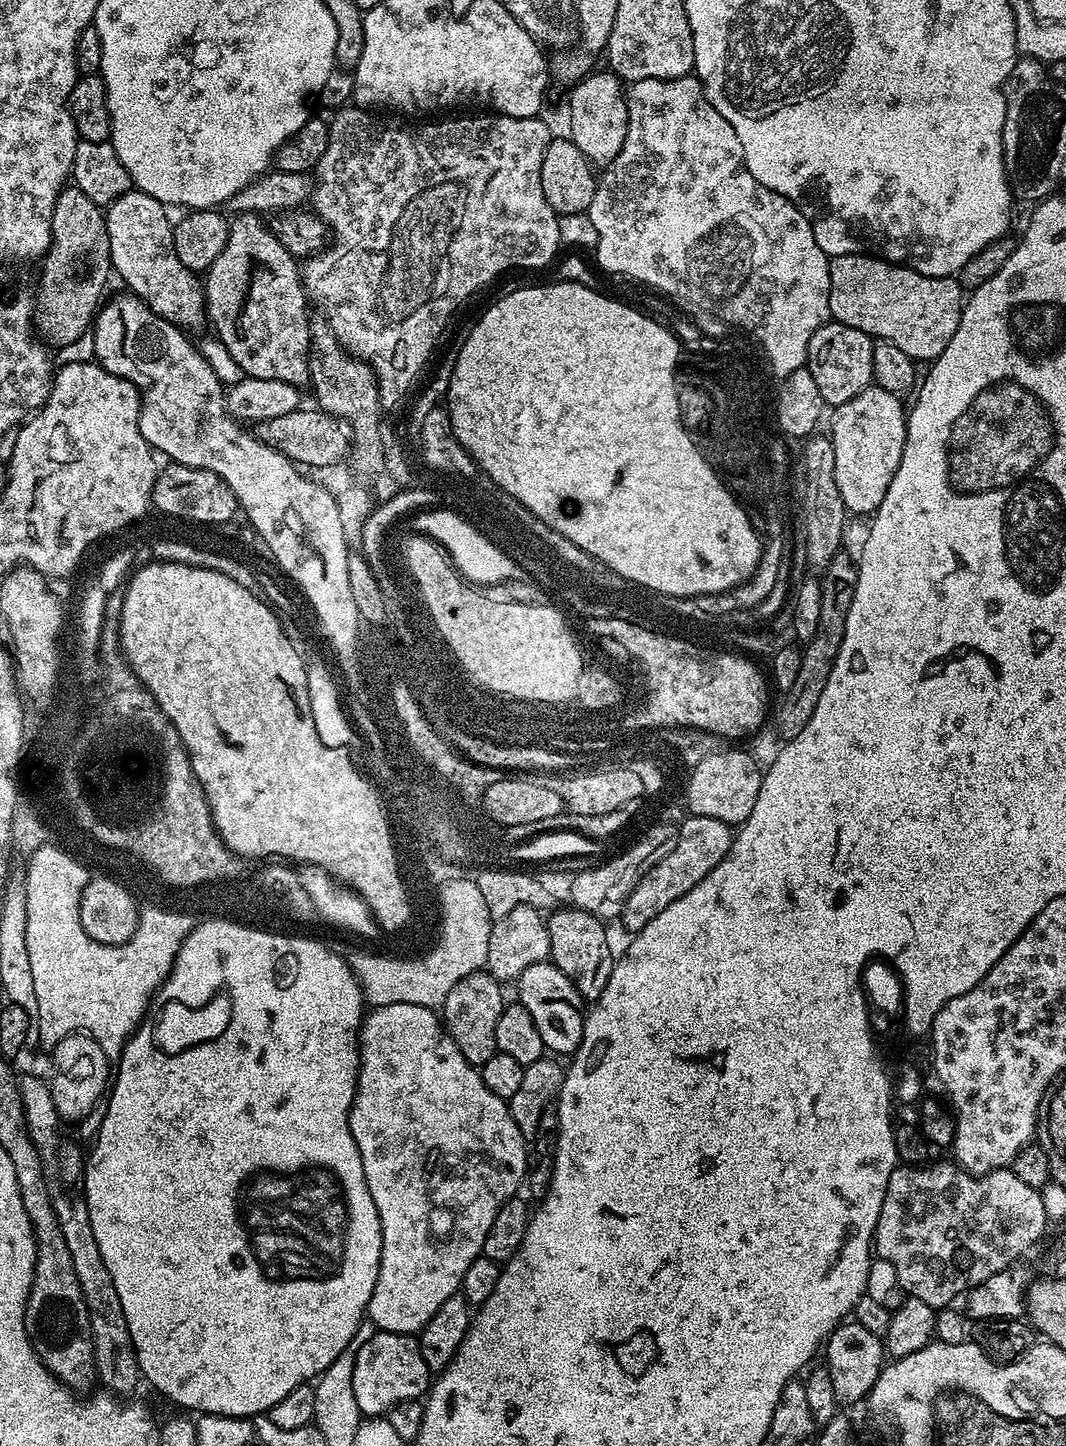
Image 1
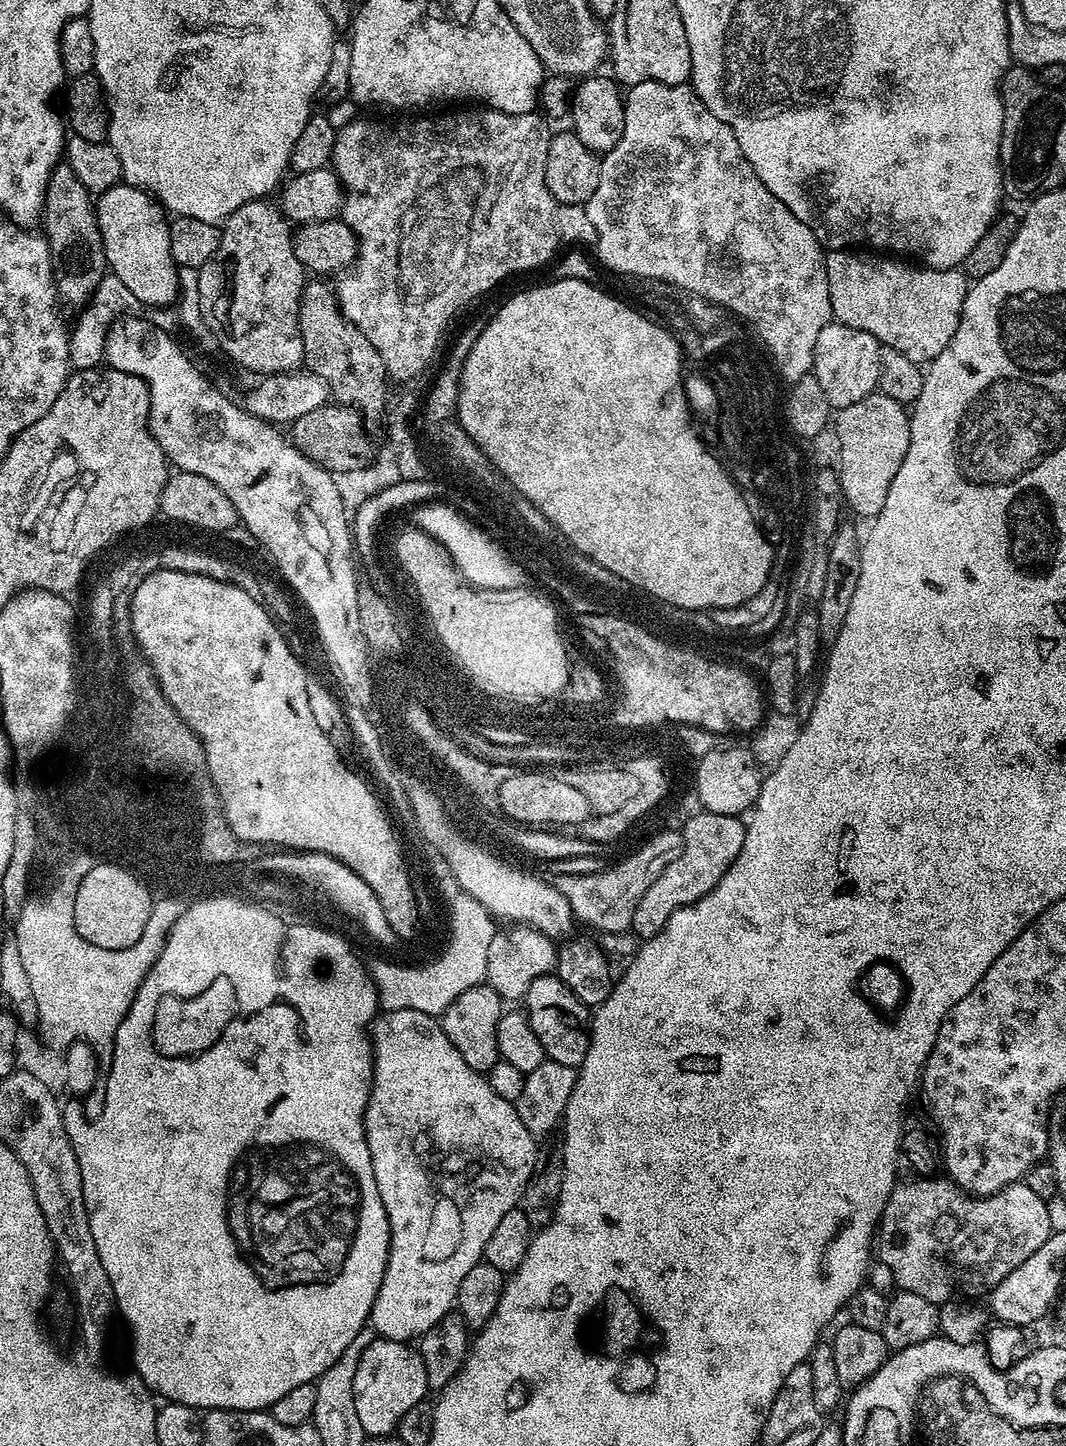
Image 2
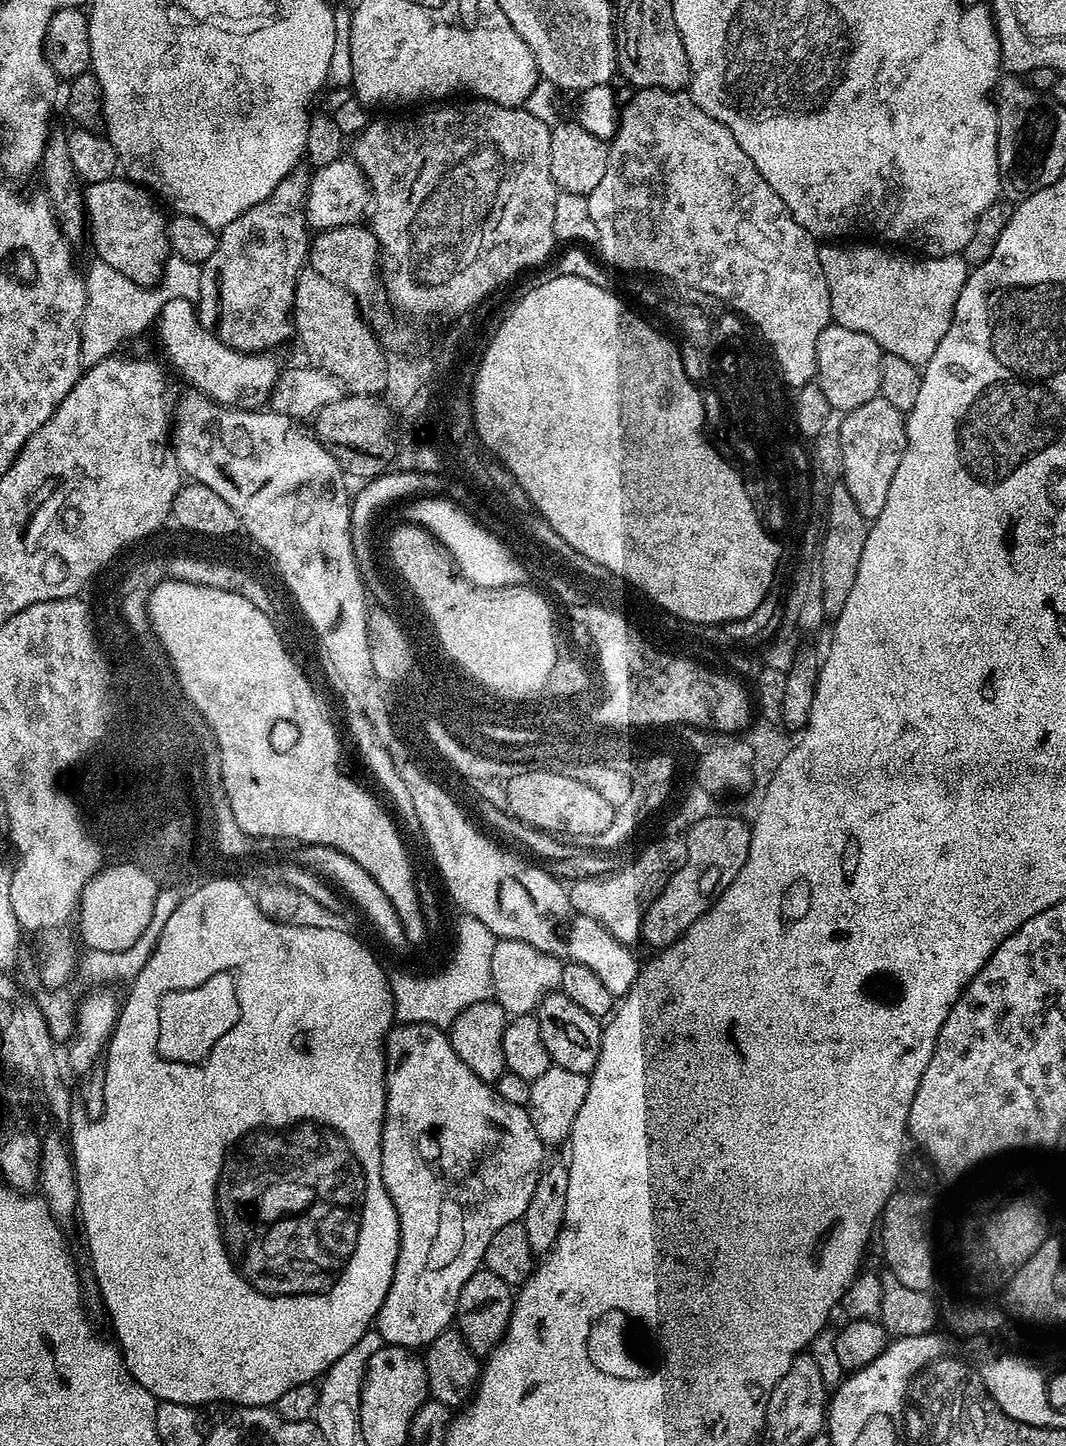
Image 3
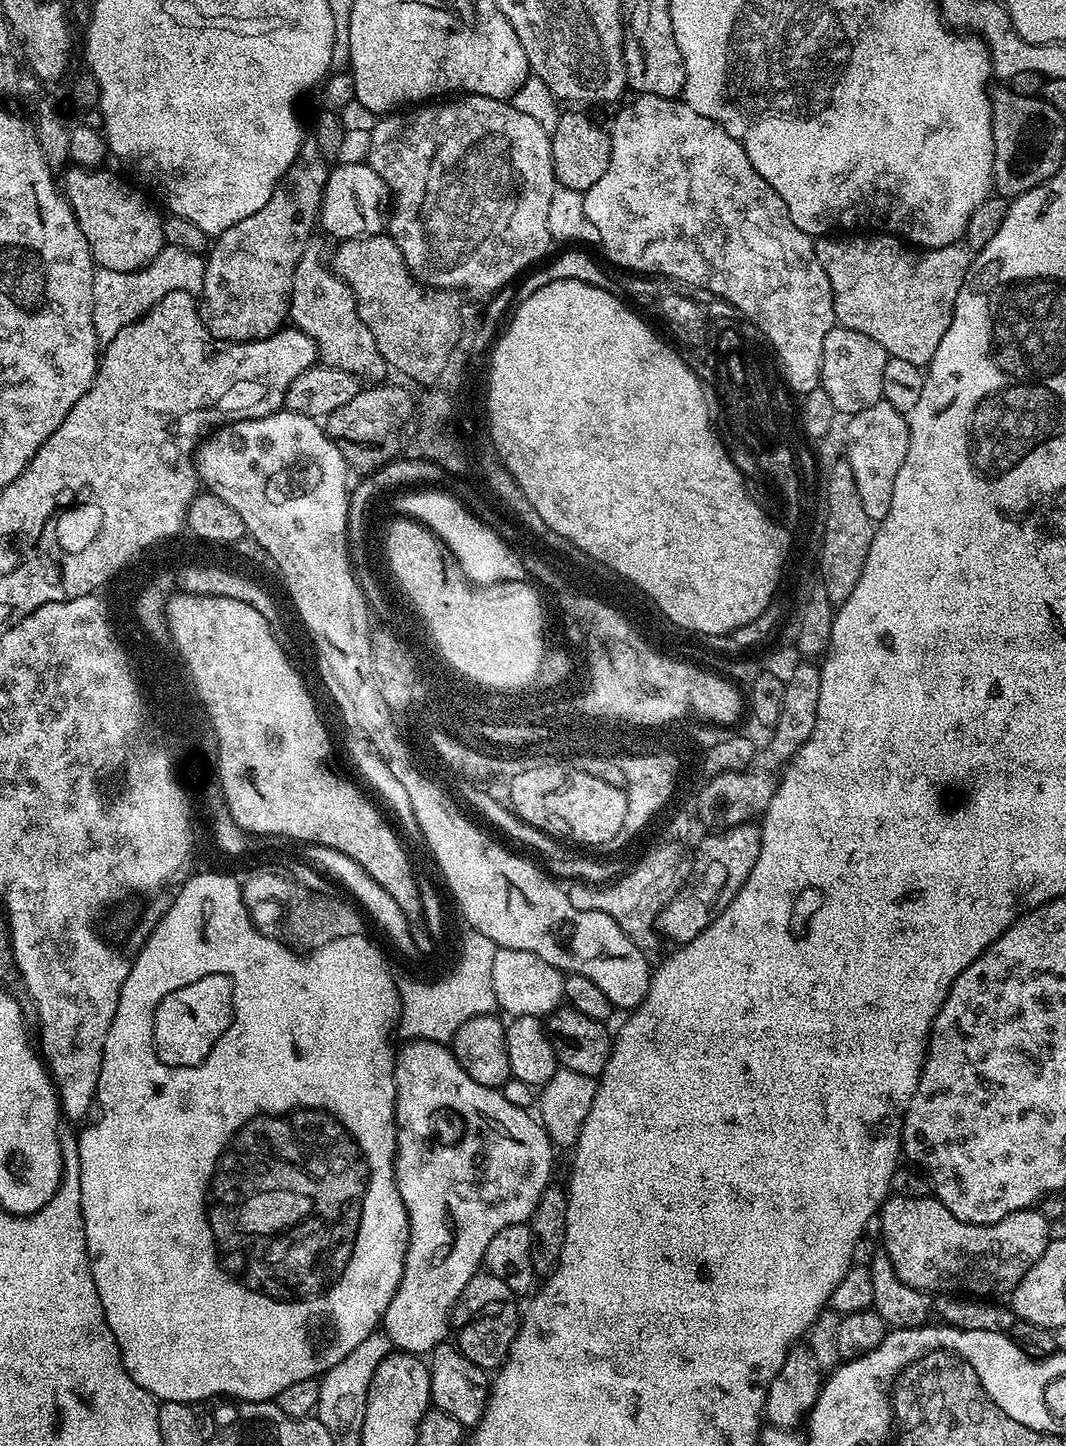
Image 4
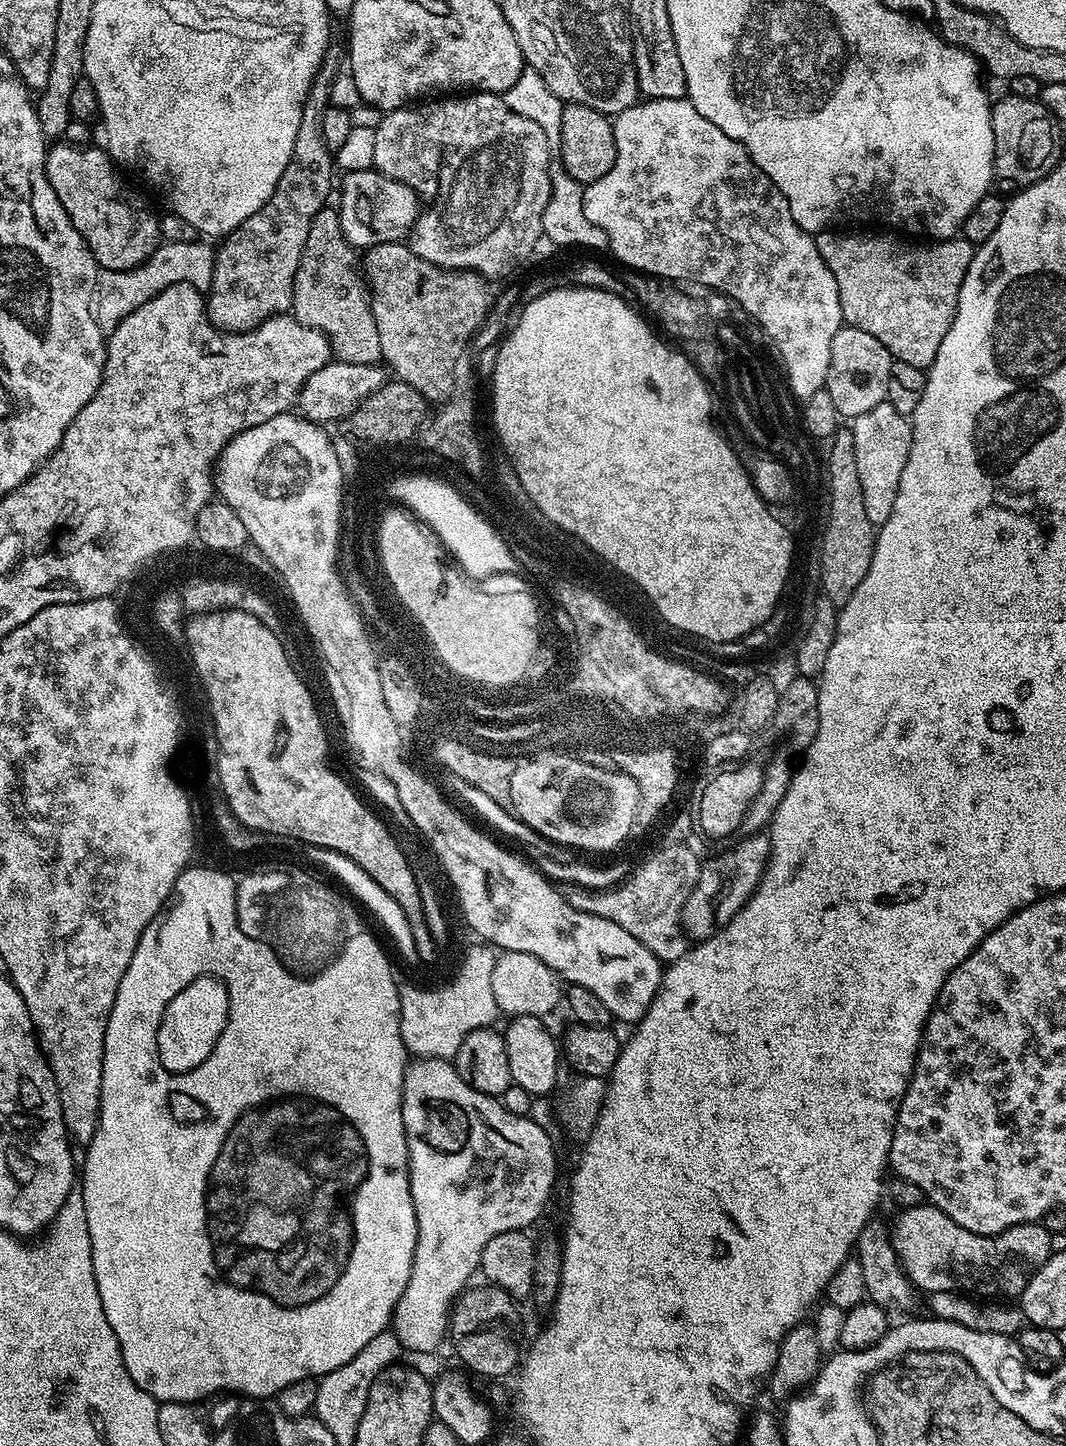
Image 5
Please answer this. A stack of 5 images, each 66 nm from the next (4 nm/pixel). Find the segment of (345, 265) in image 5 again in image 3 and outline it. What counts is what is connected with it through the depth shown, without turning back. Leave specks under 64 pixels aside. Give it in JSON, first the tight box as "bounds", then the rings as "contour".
{"bounds":[292,266,389,396],"contour":[[[311,266],[305,267],[299,278],[296,279],[292,327],[295,339],[297,341],[300,339],[300,344],[304,347],[305,354],[308,355],[307,363],[311,367],[336,377],[340,381],[341,389],[347,390],[353,396],[383,393],[386,386],[389,357],[382,351],[379,340],[361,316],[355,298],[342,286],[330,282],[327,278],[322,278],[322,274],[315,272]]]}

